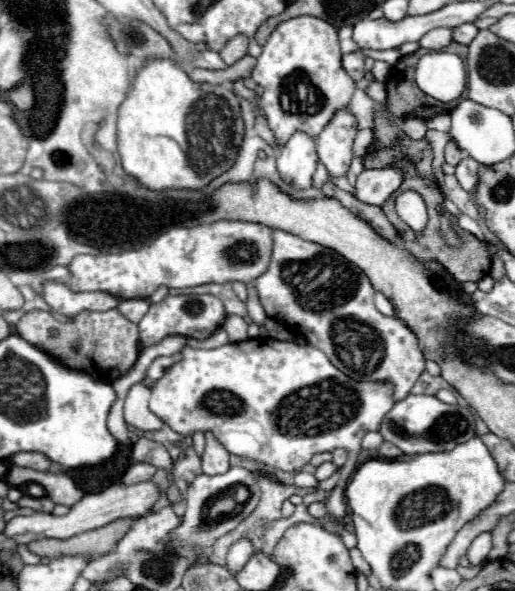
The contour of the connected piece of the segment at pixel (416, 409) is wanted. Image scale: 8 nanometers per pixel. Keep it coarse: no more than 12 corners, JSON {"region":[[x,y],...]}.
{"region":[[408,395],[380,433],[402,453],[452,451],[476,435],[472,411]]}

